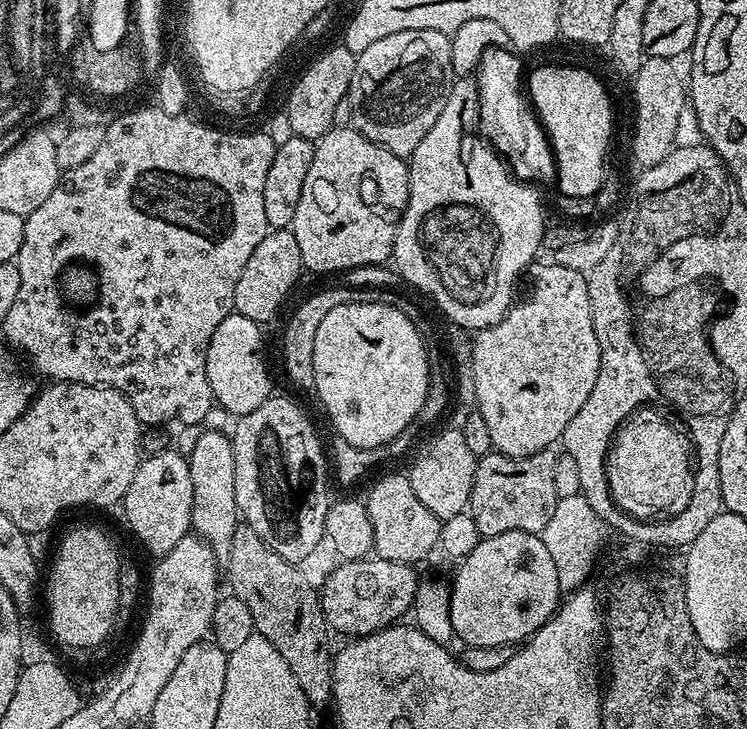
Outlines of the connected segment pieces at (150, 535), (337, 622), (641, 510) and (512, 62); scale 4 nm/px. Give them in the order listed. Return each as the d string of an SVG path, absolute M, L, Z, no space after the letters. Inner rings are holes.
M163 450L145 455L141 459L134 474L134 482L130 482L130 490L126 490L122 501L124 520L128 528L140 539L140 544L148 552L153 552L156 558L167 555L174 546L189 535L192 526L192 487L190 486L190 470L187 459L179 451Z
M379 558L345 560L337 565L318 592L322 614L333 633L341 632L344 638L369 636L407 617L416 603L418 575L413 565Z
M648 420L632 423L620 425L612 438L612 445L608 447L608 457L604 459L606 482L614 502L636 522L663 522L674 514L682 514L682 510L686 510L686 502L690 502L690 494L694 494L696 477L691 436L684 430L676 432L675 426L668 420L660 420L657 424L651 424Z
M491 48L486 50L486 54L482 54L478 69L480 86L478 128L494 145L495 151L502 154L503 159L511 165L517 180L537 182L536 180L549 179L551 181L554 176L552 145L545 133L544 125L540 123L540 118L526 95L522 72L520 76L519 59L521 60L521 57L508 48Z

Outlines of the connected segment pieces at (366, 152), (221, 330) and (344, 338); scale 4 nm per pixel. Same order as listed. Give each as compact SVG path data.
M349 126L347 128L333 128L321 140L315 141L314 162L310 162L310 170L306 174L306 183L302 185L302 198L298 198L298 210L294 210L294 222L290 231L294 238L298 238L298 254L302 254L302 262L307 271L312 272L340 272L343 268L360 270L364 265L380 266L391 257L392 247L396 241L396 228L404 217L404 207L408 204L408 169L405 157L396 156L390 150L370 142L363 134Z
M233 310L229 316L222 318L218 330L214 330L214 338L210 338L210 346L206 350L206 378L210 378L212 399L221 408L225 408L229 417L239 418L250 414L250 410L258 410L262 402L273 395L272 380L268 377L268 360L264 357L264 336L261 325Z
M343 304L334 306L326 318L322 318L322 326L318 326L318 334L314 334L314 392L320 395L332 424L336 427L335 435L356 448L378 448L383 444L390 443L397 433L413 423L414 417L420 409L420 401L426 398L428 393L428 348L422 343L422 337L418 329L412 327L412 319L402 310L398 310L396 304Z

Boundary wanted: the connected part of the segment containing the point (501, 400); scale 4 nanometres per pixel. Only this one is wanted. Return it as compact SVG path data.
M555 262L540 263L533 263L530 268L532 293L521 304L513 303L497 324L479 329L471 341L475 407L486 418L493 449L503 456L529 456L543 448L552 448L598 381L599 344L585 273Z

